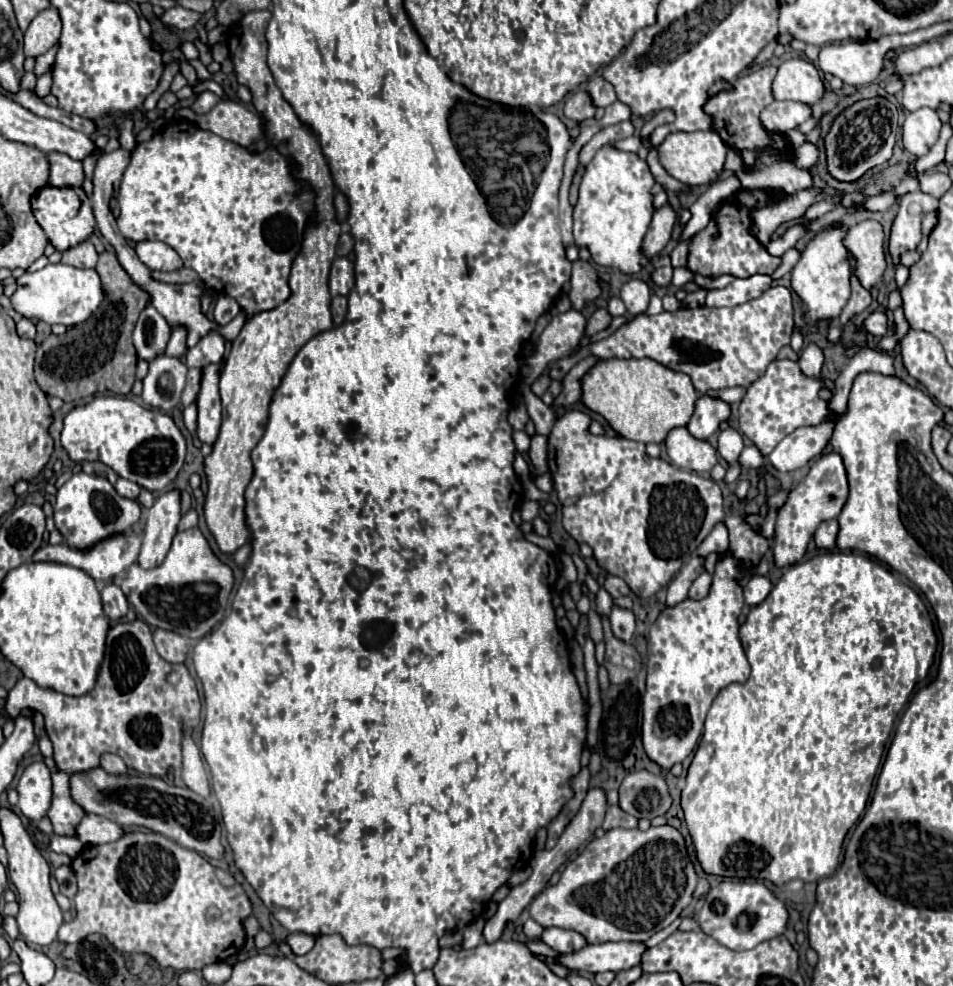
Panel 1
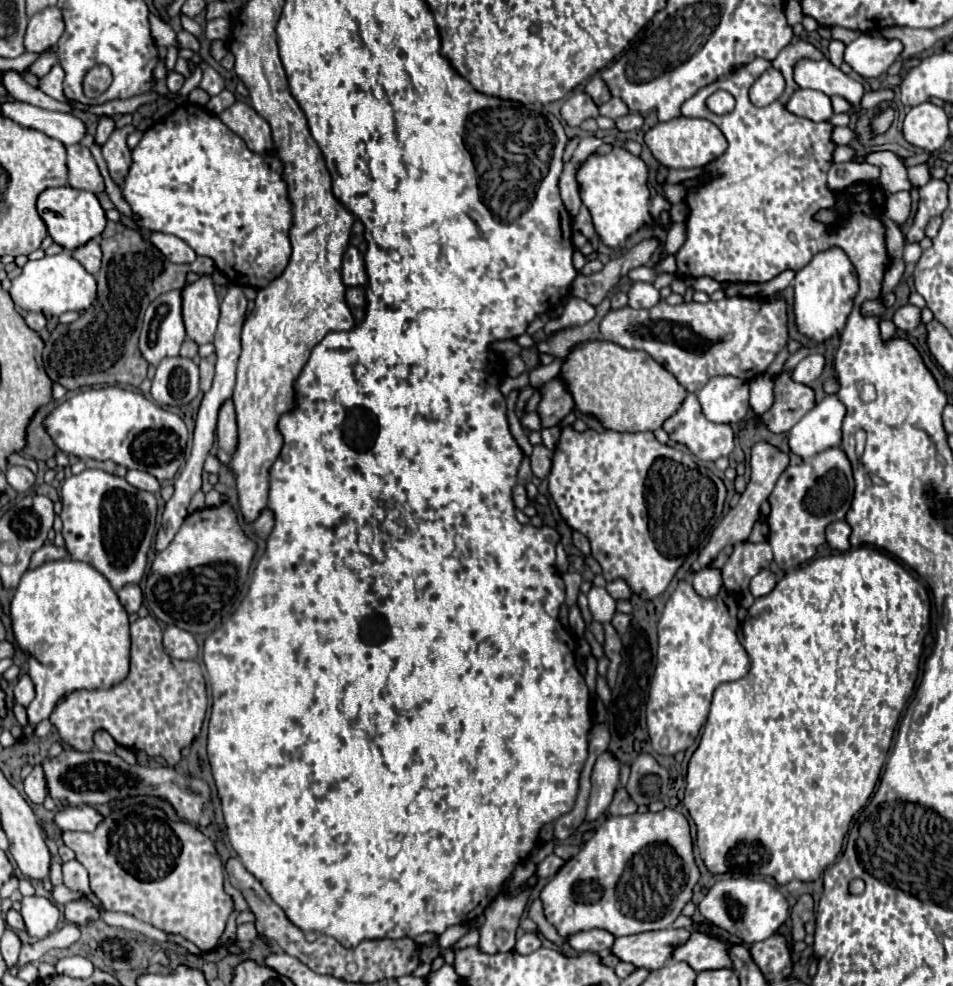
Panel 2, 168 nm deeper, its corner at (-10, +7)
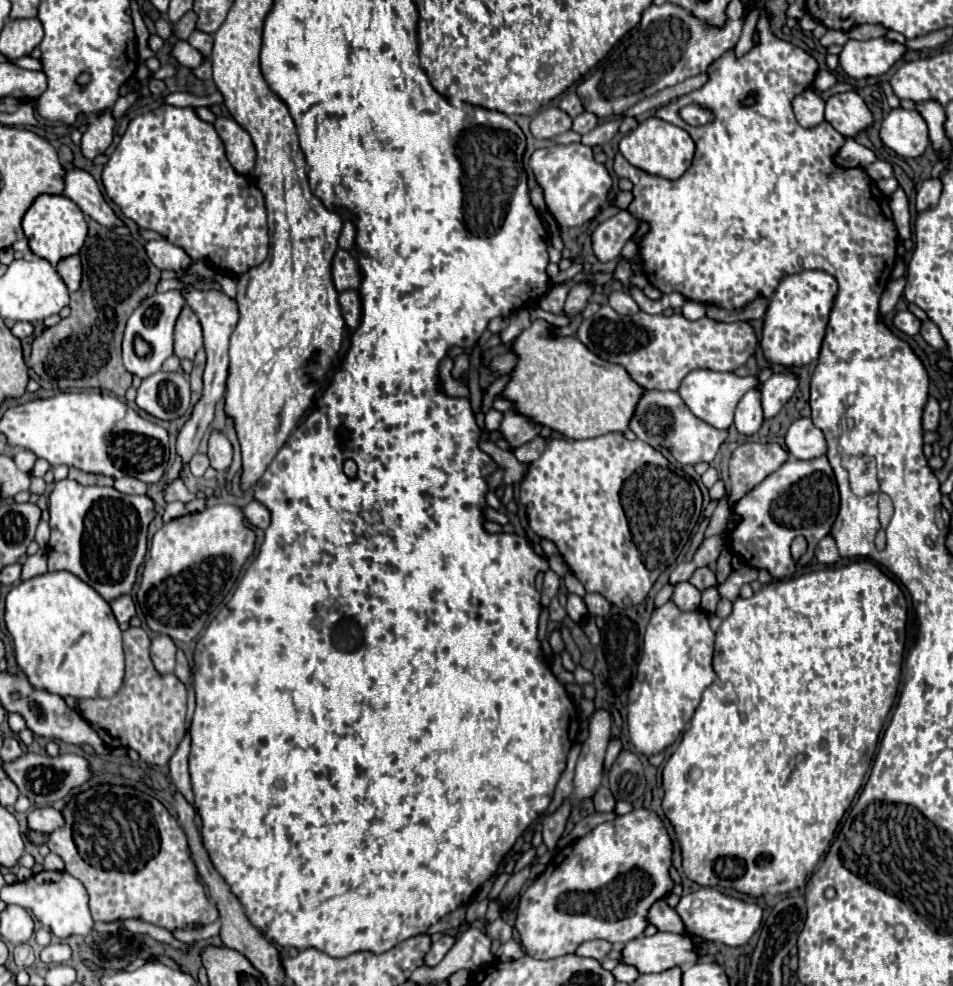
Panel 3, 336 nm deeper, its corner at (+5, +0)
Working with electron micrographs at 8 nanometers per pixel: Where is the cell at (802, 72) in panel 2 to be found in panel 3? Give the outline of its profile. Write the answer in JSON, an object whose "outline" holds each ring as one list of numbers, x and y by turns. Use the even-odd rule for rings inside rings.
{"outline":[[854,91,834,95,834,101,826,101,826,121,842,133,844,137,854,139,860,131,872,127,872,113]]}

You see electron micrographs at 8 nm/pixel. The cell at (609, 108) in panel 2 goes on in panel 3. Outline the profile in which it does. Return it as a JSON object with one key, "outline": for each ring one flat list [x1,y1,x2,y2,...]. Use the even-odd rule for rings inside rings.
{"outline":[[580,113,580,115,574,117,574,121,572,121,572,131,584,135,584,133,592,131,596,125,598,125,598,117,596,117,596,115,592,115,592,113]]}

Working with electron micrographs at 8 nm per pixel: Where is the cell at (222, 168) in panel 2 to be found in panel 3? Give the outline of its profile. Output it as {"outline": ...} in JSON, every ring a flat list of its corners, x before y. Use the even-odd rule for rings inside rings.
{"outline":[[160,105,158,109,134,117,104,165,102,183,106,195,126,217,136,221,142,229,158,231,170,243,182,247,194,261,204,259,218,271,242,275,250,267,260,265,268,255,264,195,252,177,238,175,232,169,214,125,202,121,194,107]]}

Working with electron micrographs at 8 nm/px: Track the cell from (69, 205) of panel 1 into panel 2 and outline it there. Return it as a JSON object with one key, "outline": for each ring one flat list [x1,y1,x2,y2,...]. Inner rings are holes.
{"outline":[[71,186,47,188,37,200,37,210,39,210,39,216,43,218,43,222,47,224,51,238,67,250,75,250,83,244,87,244,89,240,97,238,103,232,105,222,107,222,97,196,93,192,77,190]]}

